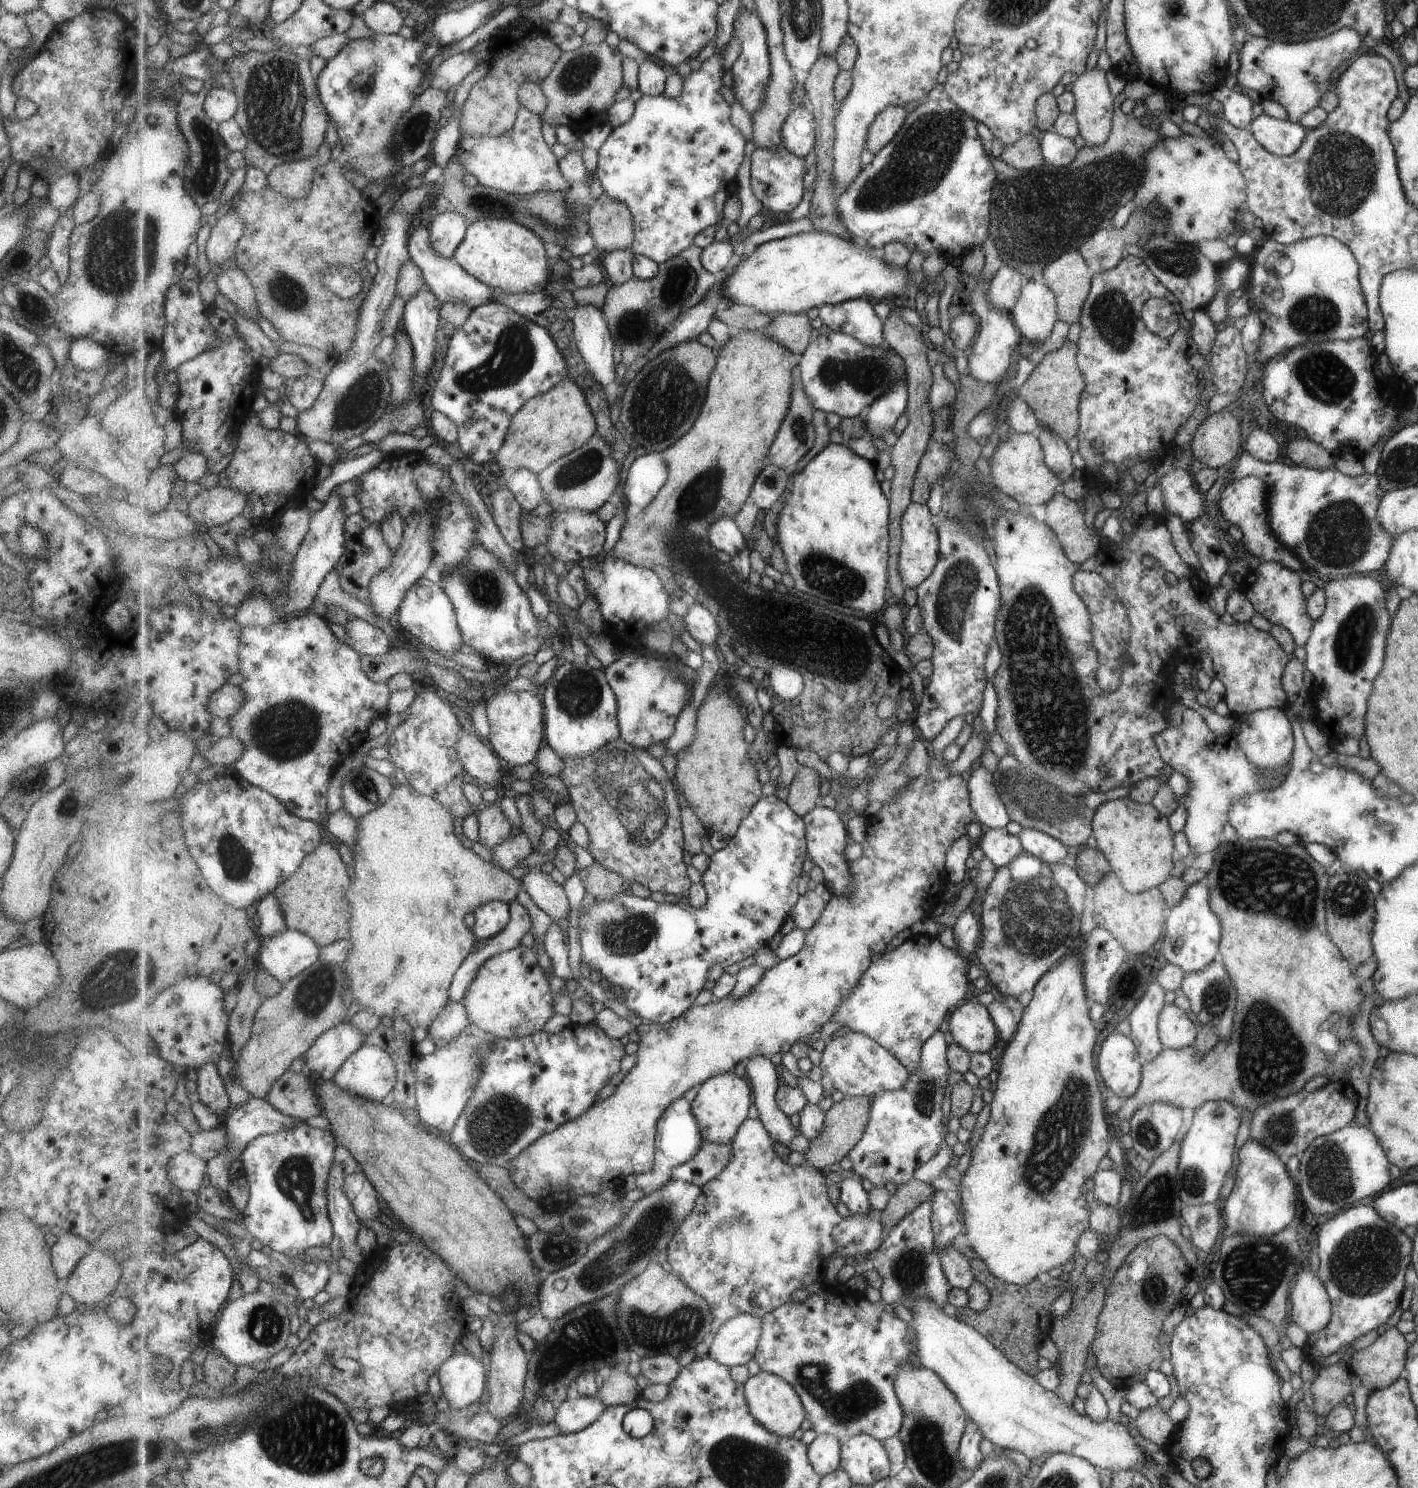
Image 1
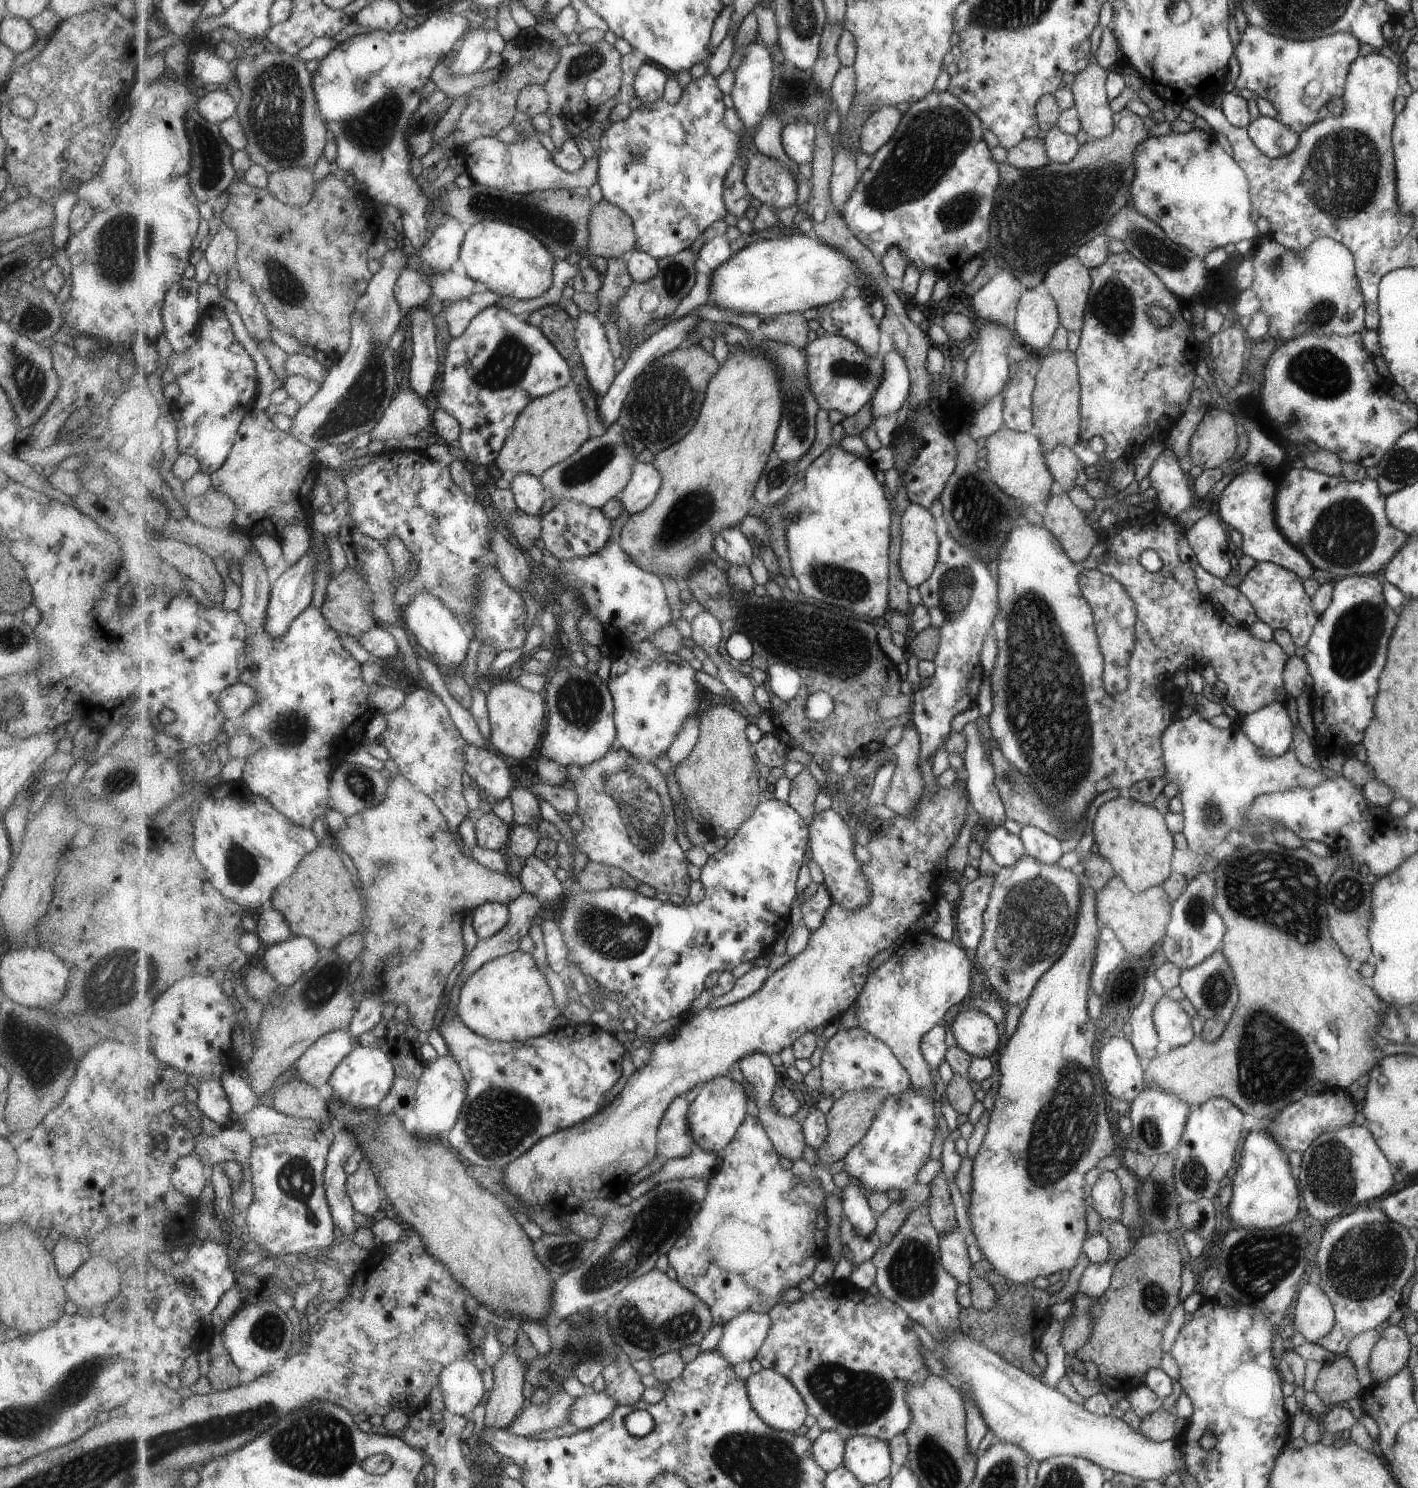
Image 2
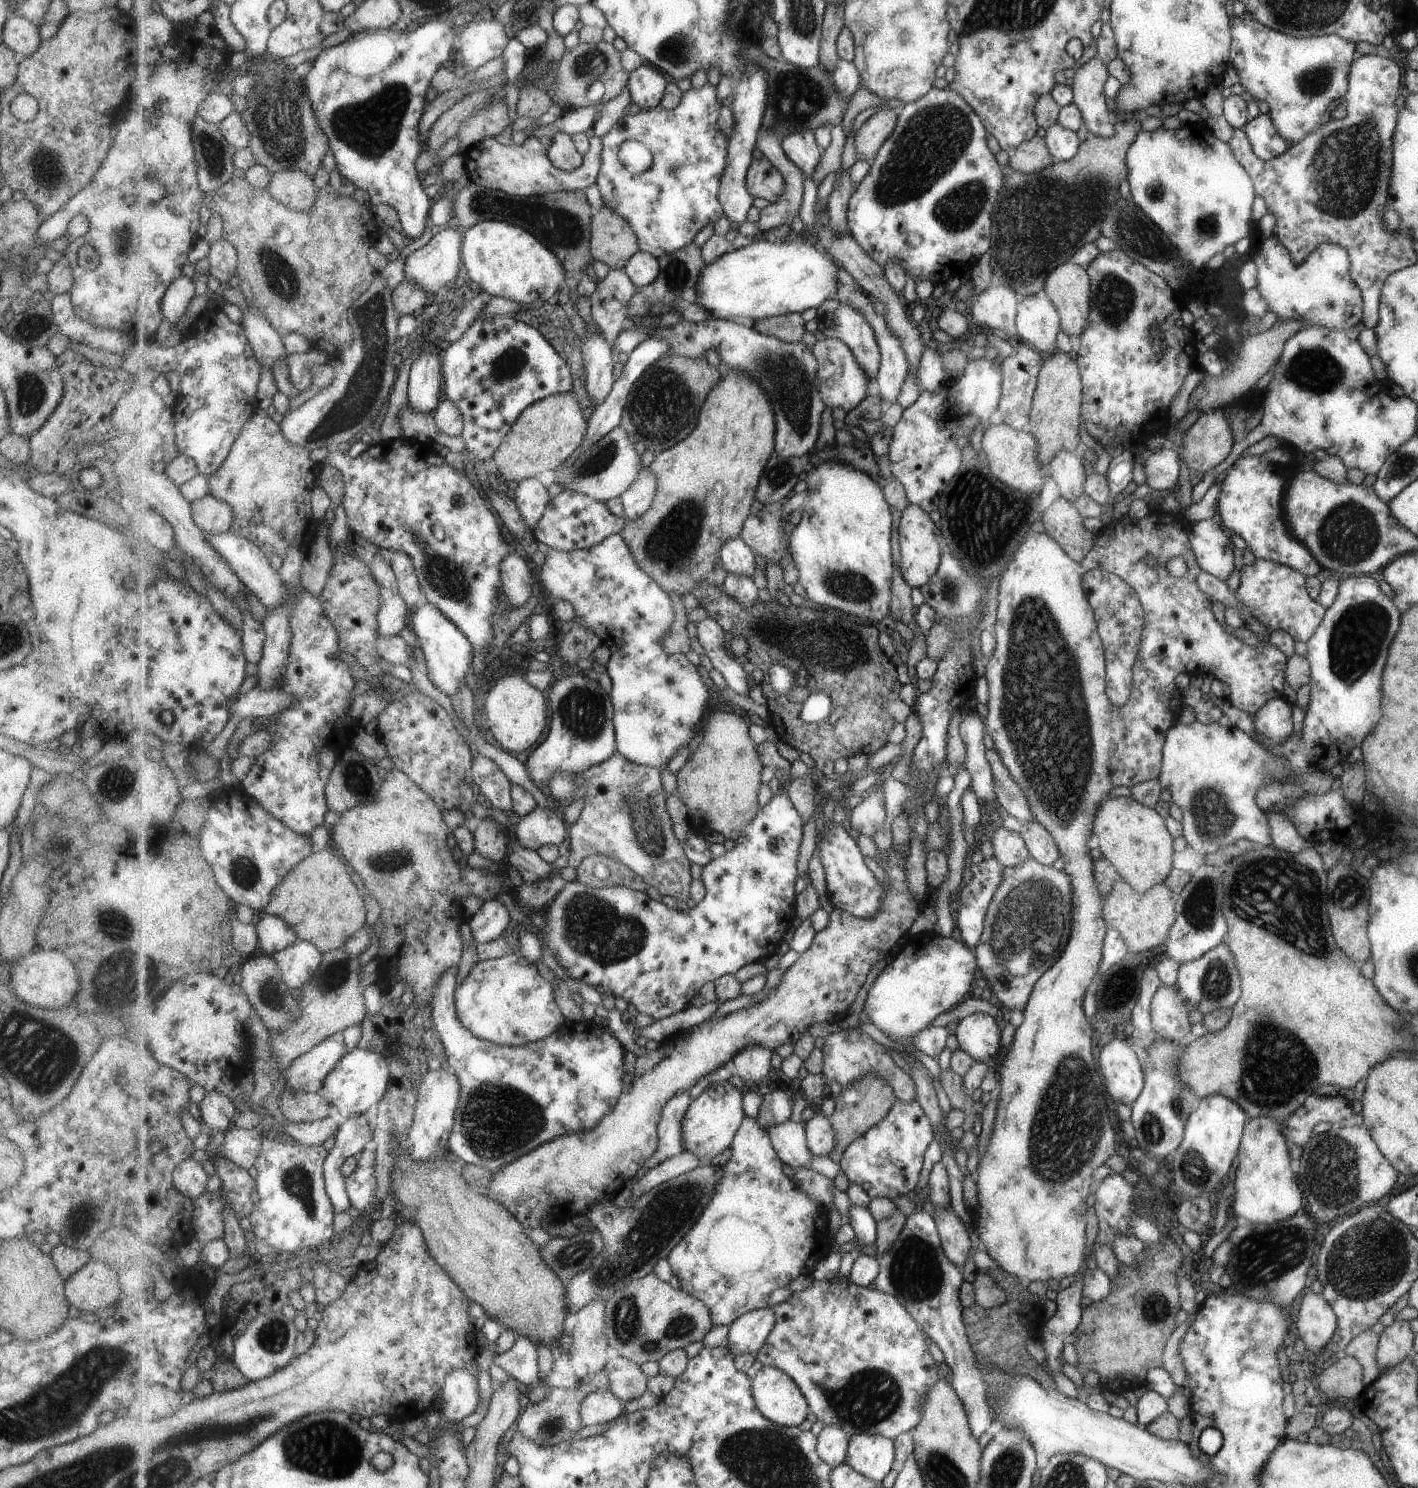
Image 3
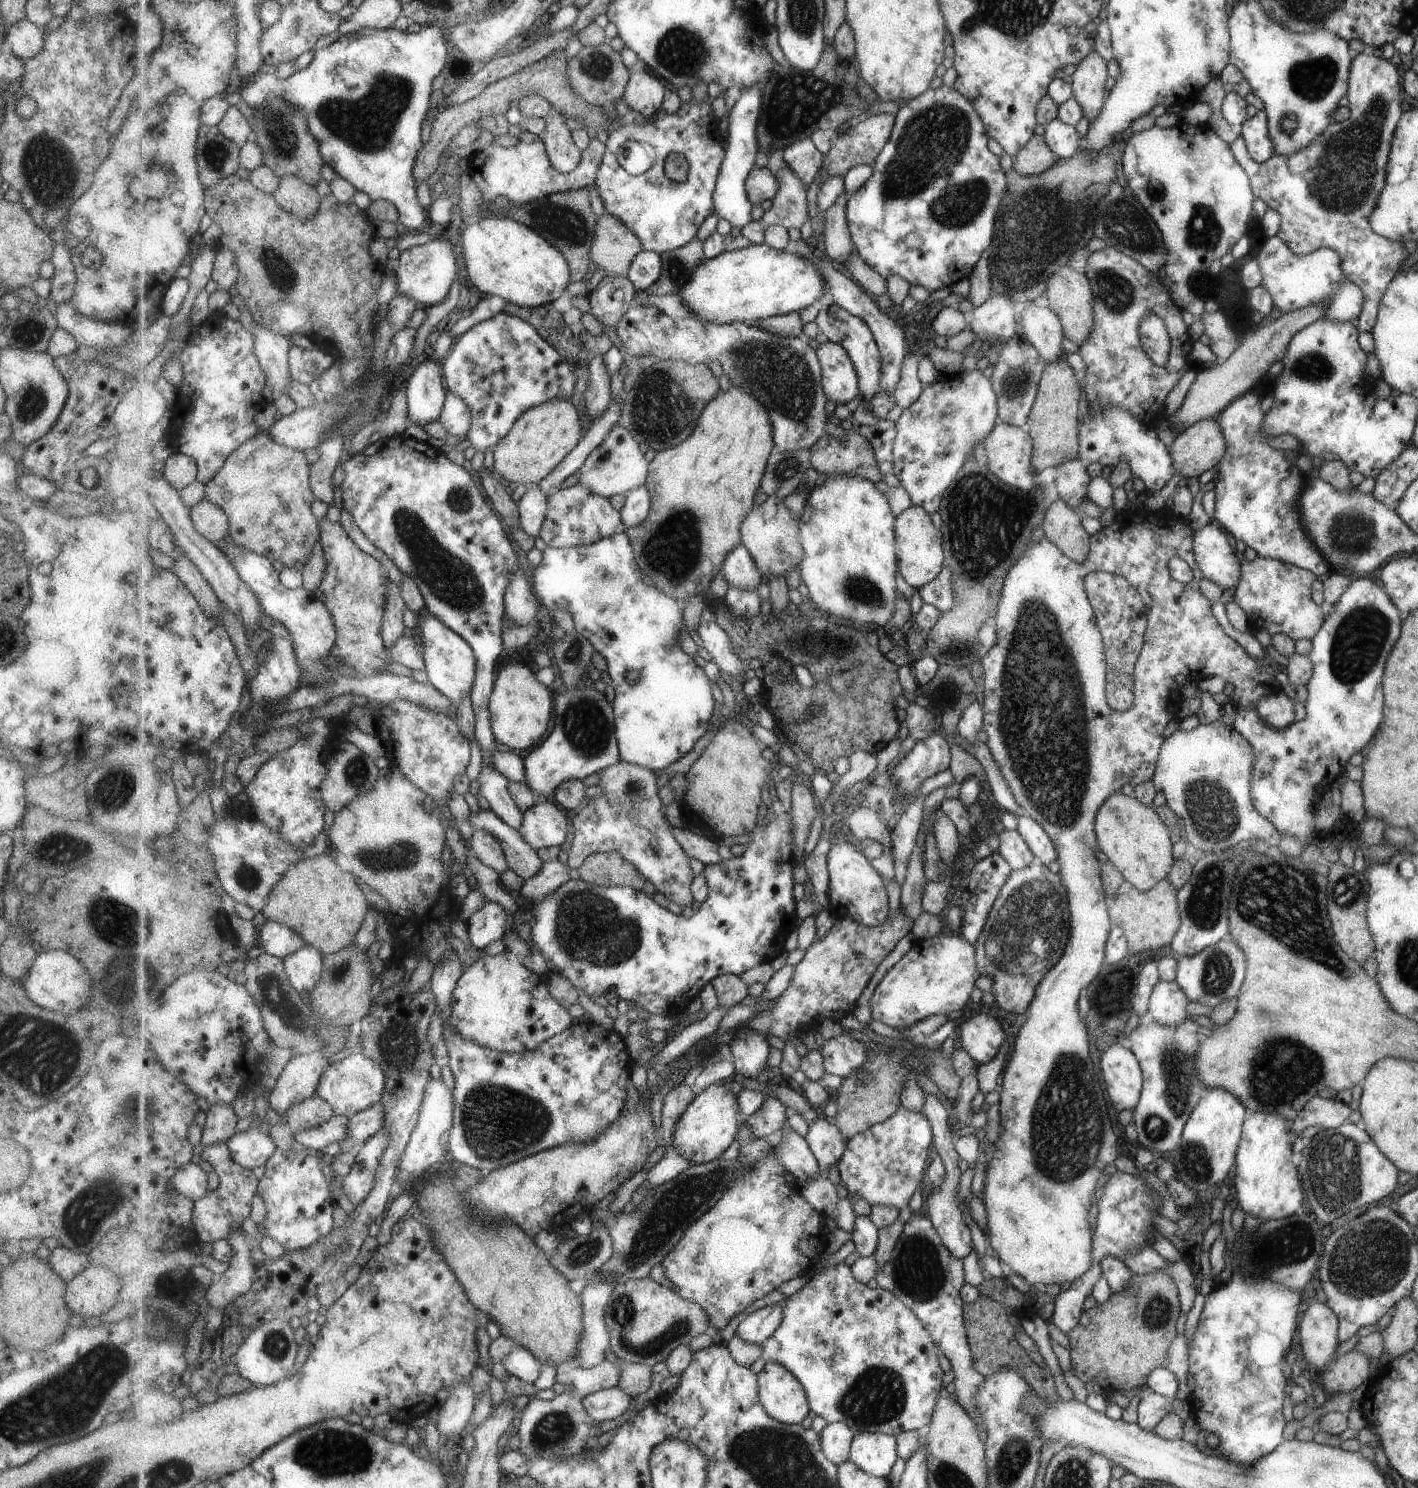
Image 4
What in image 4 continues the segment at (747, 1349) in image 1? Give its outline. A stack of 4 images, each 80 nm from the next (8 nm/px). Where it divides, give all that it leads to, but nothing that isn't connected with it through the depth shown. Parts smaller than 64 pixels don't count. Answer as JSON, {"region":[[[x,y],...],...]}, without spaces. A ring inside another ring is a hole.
{"region":[[[785,1297],[778,1303],[760,1309],[754,1308],[754,1311],[740,1322],[736,1332],[745,1340],[764,1344],[784,1321],[787,1300],[788,1298]]]}

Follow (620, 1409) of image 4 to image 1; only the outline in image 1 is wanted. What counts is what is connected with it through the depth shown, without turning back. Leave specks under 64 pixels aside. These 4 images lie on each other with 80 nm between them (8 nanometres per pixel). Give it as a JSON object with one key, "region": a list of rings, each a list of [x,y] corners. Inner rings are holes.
{"region":[[[598,1395],[583,1396],[564,1400],[557,1405],[556,1418],[553,1420],[560,1433],[568,1435],[585,1430],[593,1424],[607,1409],[608,1404]]]}

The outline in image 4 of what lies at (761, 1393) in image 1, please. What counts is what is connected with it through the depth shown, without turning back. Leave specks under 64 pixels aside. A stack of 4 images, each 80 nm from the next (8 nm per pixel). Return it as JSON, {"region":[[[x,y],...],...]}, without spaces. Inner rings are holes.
{"region":[[[771,1359],[759,1373],[760,1399],[778,1421],[801,1424],[812,1408],[804,1384],[784,1364]]]}

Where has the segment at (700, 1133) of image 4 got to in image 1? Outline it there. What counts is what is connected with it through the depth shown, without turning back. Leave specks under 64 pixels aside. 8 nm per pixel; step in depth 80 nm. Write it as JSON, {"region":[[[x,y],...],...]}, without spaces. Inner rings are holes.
{"region":[[[733,1070],[711,1077],[699,1088],[692,1101],[692,1111],[700,1124],[705,1141],[715,1144],[729,1143],[740,1126],[750,1118],[749,1109],[754,1103],[754,1089],[746,1076],[737,1076]]]}

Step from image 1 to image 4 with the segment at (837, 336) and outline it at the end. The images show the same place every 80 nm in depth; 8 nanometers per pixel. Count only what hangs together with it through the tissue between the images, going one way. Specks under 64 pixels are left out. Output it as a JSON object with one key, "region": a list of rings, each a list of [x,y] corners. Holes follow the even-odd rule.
{"region":[[[827,341],[817,348],[822,364],[824,389],[837,405],[856,404],[860,395],[859,376],[852,356],[841,344]]]}

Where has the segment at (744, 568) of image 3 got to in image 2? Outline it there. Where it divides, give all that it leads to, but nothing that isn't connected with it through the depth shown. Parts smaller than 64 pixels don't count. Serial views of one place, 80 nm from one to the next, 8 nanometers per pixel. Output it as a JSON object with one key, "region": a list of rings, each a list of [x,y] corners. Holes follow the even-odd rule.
{"region":[[[739,526],[726,528],[716,536],[716,556],[719,556],[731,565],[743,566],[753,564],[753,546],[748,536]]]}

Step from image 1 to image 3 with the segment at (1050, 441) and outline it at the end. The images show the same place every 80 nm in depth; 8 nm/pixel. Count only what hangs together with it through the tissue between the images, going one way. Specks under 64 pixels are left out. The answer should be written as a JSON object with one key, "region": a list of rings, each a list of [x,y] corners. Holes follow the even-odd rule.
{"region":[[[1061,451],[1047,465],[1052,479],[1060,488],[1061,497],[1072,502],[1084,492],[1082,484],[1087,474],[1078,454]]]}

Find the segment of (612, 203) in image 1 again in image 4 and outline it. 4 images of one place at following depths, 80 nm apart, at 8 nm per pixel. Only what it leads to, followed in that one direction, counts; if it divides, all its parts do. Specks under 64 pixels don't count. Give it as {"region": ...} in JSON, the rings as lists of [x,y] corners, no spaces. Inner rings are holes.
{"region":[[[605,212],[598,217],[596,237],[592,246],[592,264],[607,275],[627,277],[633,259],[644,249],[644,244],[622,220]]]}

